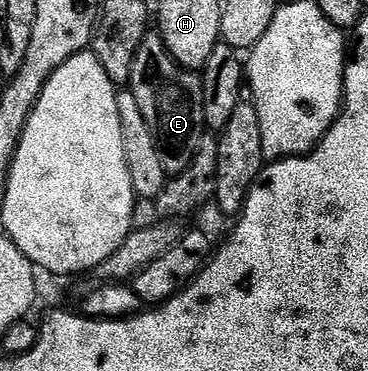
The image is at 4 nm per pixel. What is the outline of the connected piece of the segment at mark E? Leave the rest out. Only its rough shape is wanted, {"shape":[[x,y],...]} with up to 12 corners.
{"shape":[[149,32],[130,88],[162,168],[188,167],[206,137],[203,83]]}

